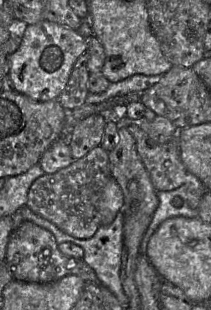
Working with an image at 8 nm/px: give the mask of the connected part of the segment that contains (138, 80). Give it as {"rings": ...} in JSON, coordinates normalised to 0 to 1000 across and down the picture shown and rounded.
{"rings":[[[645,239],[564,265],[521,268],[512,284],[483,300],[441,303],[417,297],[403,335],[450,339],[550,310],[673,303],[673,297],[749,268],[768,248],[773,242],[692,245]]]}

